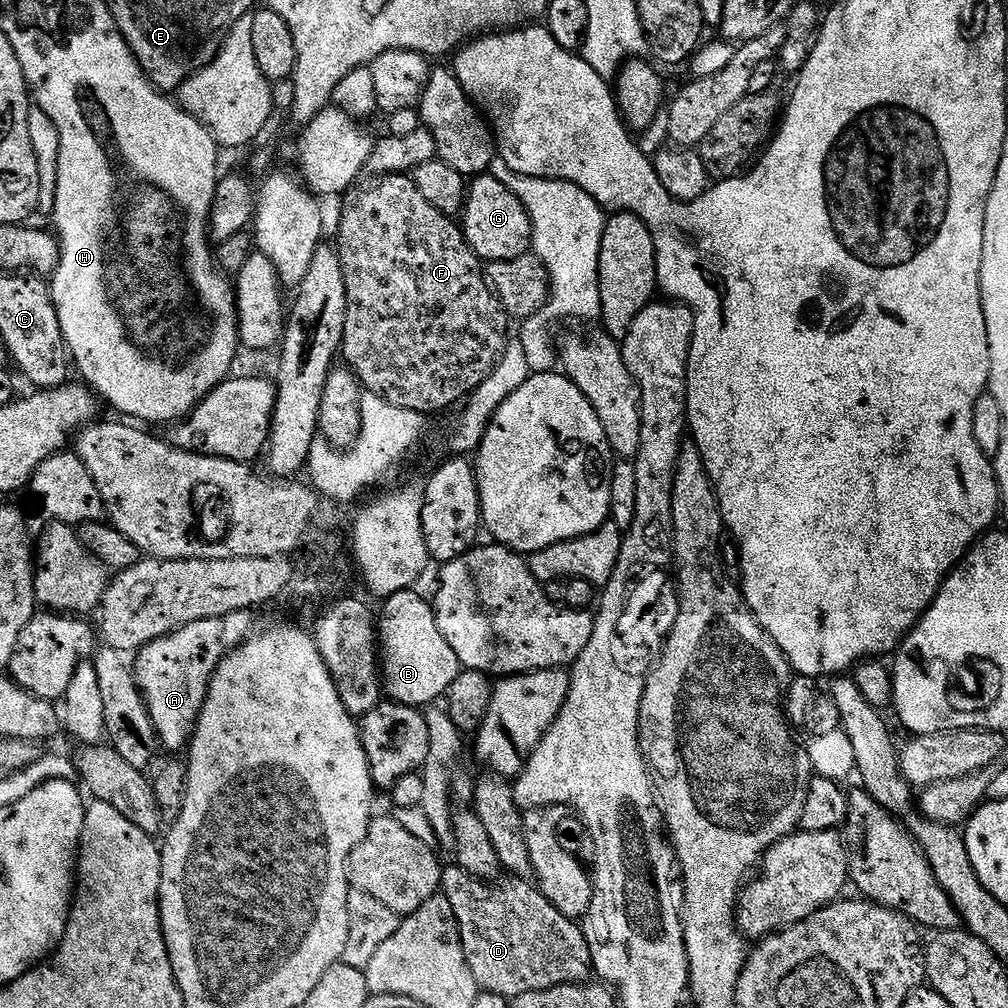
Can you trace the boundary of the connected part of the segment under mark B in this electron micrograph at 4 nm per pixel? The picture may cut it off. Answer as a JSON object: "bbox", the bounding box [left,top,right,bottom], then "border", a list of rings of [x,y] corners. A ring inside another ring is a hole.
{"bbox":[376,590,462,708],"border":[[[405,590],[385,599],[378,608],[376,634],[378,637],[378,667],[382,673],[382,688],[389,701],[420,708],[443,697],[458,678],[462,665],[458,654],[450,650],[446,638],[436,625],[436,616],[428,604],[416,593]]]}

